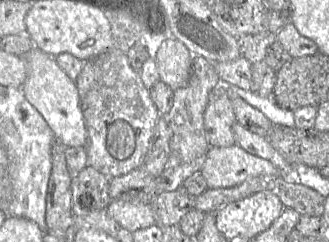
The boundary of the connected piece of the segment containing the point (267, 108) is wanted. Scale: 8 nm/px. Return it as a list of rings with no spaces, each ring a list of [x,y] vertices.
[[[226,85],[229,94],[237,95],[260,110],[273,125],[295,127],[294,112],[281,108],[273,97],[263,97],[252,90],[244,90],[236,85]]]

